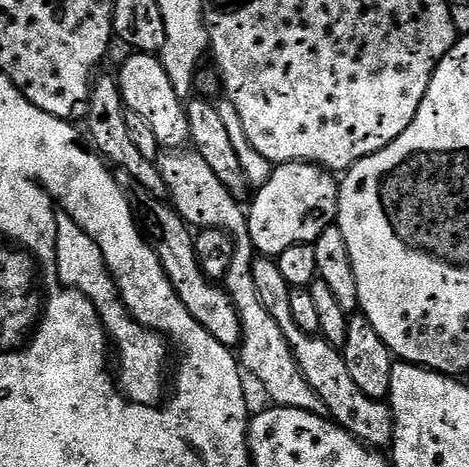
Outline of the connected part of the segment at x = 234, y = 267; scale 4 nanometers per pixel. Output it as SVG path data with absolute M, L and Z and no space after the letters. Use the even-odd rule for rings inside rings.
M167 151L159 157L156 165L160 176L164 178L164 184L167 185L171 205L191 227L200 230L218 228L229 232L234 239L235 252L232 264L222 282L230 299L236 304L241 320L242 345L238 352L241 367L262 382L271 403L282 407L300 408L302 411L327 417L324 402L316 392L312 392L311 385L304 380L283 329L260 302L256 280L252 275L256 251L251 242L249 217L243 205L235 200L228 192L228 188L213 175L212 168L209 168L208 163L197 154L197 151Z

